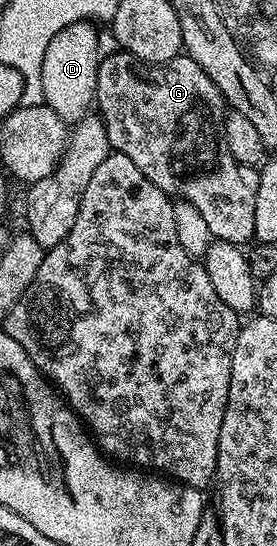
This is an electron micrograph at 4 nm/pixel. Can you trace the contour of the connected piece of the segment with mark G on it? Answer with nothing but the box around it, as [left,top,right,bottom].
[95,49,259,245]

